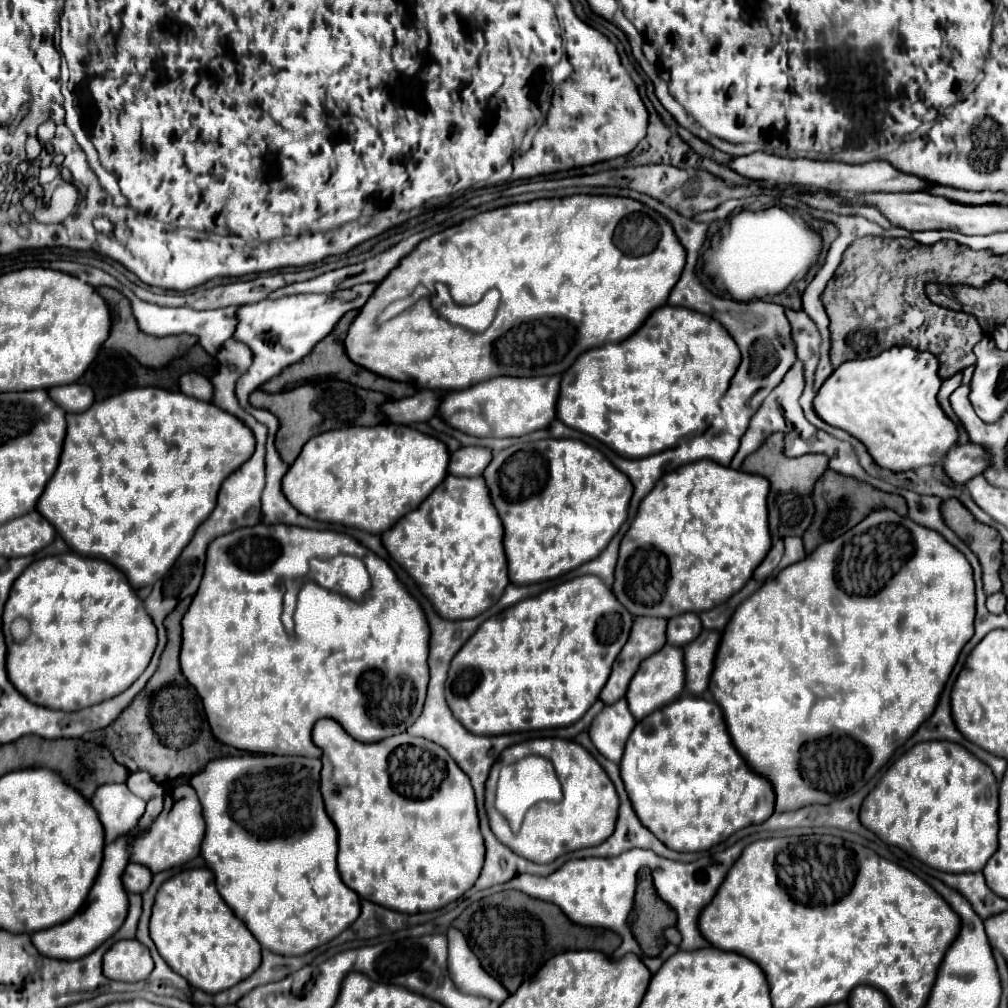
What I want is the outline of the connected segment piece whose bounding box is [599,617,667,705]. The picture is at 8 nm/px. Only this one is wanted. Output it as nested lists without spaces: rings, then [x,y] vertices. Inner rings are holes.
[[[643,617],[643,619],[633,621],[629,639],[627,639],[625,647],[621,649],[621,653],[617,655],[617,659],[613,663],[611,677],[599,695],[599,699],[605,705],[619,701],[625,695],[629,681],[635,675],[639,663],[643,659],[647,659],[649,655],[653,655],[655,651],[659,651],[667,643],[665,629],[667,629],[665,619]]]

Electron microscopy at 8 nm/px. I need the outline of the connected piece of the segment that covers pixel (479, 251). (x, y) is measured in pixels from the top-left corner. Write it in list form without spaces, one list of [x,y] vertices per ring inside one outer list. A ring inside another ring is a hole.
[[[573,195],[501,207],[479,213],[423,239],[423,243],[403,257],[399,265],[375,287],[367,303],[351,321],[343,345],[347,357],[355,365],[379,377],[407,381],[419,389],[433,391],[459,391],[499,375],[561,375],[583,351],[627,339],[627,335],[631,335],[631,331],[635,331],[635,327],[639,327],[639,323],[647,319],[655,307],[665,305],[671,287],[679,281],[683,263],[685,251],[679,247],[675,235],[671,235],[667,221],[633,199]],[[435,283],[449,287],[449,293],[458,305],[474,305],[483,299],[487,291],[499,289],[501,303],[489,329],[483,331],[483,335],[471,333],[459,325],[445,323],[437,313],[427,313],[427,301],[420,299],[433,297]],[[375,319],[383,325],[375,327]]]

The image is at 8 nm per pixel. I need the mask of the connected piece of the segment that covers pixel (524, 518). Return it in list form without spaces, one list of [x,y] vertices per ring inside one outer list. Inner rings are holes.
[[[543,439],[511,445],[493,455],[483,471],[491,503],[503,523],[503,549],[513,585],[531,585],[555,579],[595,559],[627,519],[631,483],[595,447],[577,439]]]

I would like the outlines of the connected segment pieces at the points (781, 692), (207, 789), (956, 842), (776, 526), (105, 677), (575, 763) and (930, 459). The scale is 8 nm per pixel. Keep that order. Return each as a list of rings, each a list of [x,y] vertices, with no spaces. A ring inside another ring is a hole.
[[[889,509],[873,511],[867,519],[863,519],[857,527],[853,527],[839,539],[821,543],[803,561],[785,567],[777,577],[767,579],[751,597],[747,597],[735,609],[731,621],[721,633],[715,667],[709,679],[709,691],[723,709],[727,731],[733,739],[733,745],[739,747],[737,751],[743,755],[743,759],[747,759],[751,771],[765,775],[765,779],[775,789],[775,811],[793,811],[813,803],[827,805],[833,799],[843,799],[857,793],[891,759],[895,749],[901,747],[935,711],[937,699],[949,679],[949,673],[953,671],[963,645],[973,635],[973,619],[975,585],[973,571],[965,555],[951,547],[951,543],[947,543],[939,533],[927,527],[919,527],[917,523],[911,523],[911,519],[901,517]],[[825,701],[831,701],[833,707],[823,707],[821,703]]]
[[[243,755],[243,757],[225,757],[225,759],[215,759],[207,763],[207,767],[191,777],[191,785],[197,791],[197,797],[203,807],[203,819],[205,819],[205,837],[201,843],[201,857],[205,859],[207,867],[215,875],[215,885],[217,891],[221,893],[223,901],[231,907],[235,917],[239,917],[249,931],[255,935],[255,939],[261,943],[263,949],[269,949],[279,955],[303,955],[309,953],[331,939],[335,939],[341,931],[345,931],[357,917],[361,909],[361,899],[351,891],[337,873],[337,831],[331,819],[325,813],[323,807],[323,797],[319,791],[319,771],[321,771],[321,761],[319,759],[307,759],[307,757],[287,757],[287,755]]]
[[[927,741],[911,747],[885,771],[877,787],[865,797],[859,821],[881,841],[903,849],[933,869],[947,873],[981,871],[997,851],[997,805],[997,781],[991,767],[957,743]]]
[[[781,433],[769,435],[765,439],[765,443],[743,461],[741,471],[757,473],[771,483],[767,509],[769,509],[769,531],[771,531],[773,539],[785,539],[791,535],[801,537],[805,533],[805,529],[811,525],[813,511],[815,511],[811,491],[813,491],[815,481],[819,479],[819,475],[825,469],[827,469],[827,457],[825,455],[803,455],[803,457],[795,457],[795,459],[785,457]]]
[[[77,553],[43,557],[17,577],[5,603],[3,633],[7,643],[7,677],[13,687],[35,705],[61,711],[79,711],[123,693],[145,671],[157,647],[157,629],[123,573],[103,559],[89,559]],[[17,617],[27,619],[31,625],[31,633],[23,643],[13,641],[9,633],[9,625]]]
[[[529,739],[517,745],[507,747],[495,765],[491,767],[489,779],[485,783],[485,809],[489,817],[489,827],[493,835],[503,841],[511,851],[517,855],[531,859],[535,863],[551,863],[557,857],[583,849],[583,847],[595,847],[603,843],[615,829],[615,819],[617,819],[617,809],[619,809],[619,797],[615,793],[615,787],[603,767],[591,757],[591,753],[581,747],[575,741],[565,741],[565,739]],[[529,755],[539,755],[545,757],[553,763],[557,777],[561,781],[563,789],[563,801],[561,803],[539,803],[529,809],[529,813],[523,819],[523,825],[519,833],[511,833],[507,821],[499,811],[495,811],[495,783],[499,777],[499,769],[505,765],[513,765]]]
[[[893,347],[875,359],[847,361],[837,367],[813,399],[813,409],[827,425],[859,439],[871,459],[889,471],[909,471],[943,461],[958,440],[957,422],[945,417],[937,403],[941,377],[933,355],[911,347]]]

